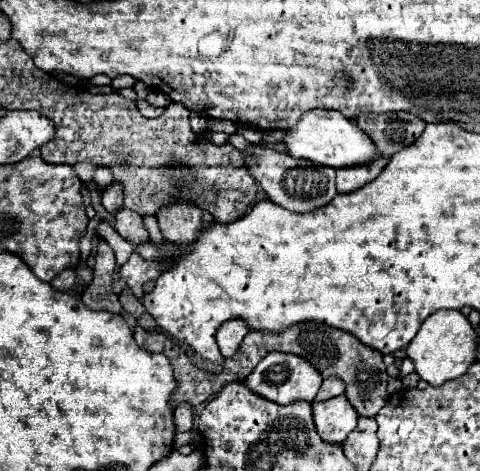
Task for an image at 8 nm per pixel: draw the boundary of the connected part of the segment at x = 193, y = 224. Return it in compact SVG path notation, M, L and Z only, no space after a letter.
M170 202L156 214L160 222L160 230L168 242L188 244L196 238L198 230L214 220L206 210L196 206L194 202Z

